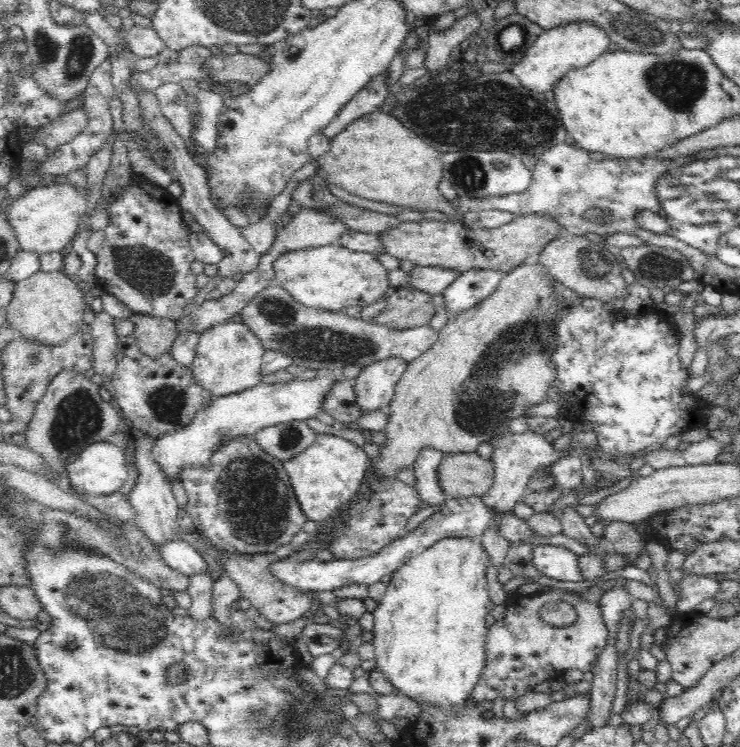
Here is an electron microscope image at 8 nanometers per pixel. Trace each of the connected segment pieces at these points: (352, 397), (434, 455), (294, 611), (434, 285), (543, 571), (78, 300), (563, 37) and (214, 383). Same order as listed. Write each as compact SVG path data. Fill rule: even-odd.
M344 378L333 383L325 392L319 404L319 411L329 414L336 422L345 424L360 418L356 404L355 381Z
M424 446L420 448L418 457L412 464L415 471L416 485L421 501L426 501L430 506L443 504L446 496L436 485L436 468L446 454L434 448Z
M275 553L259 554L254 556L236 556L235 559L228 560L227 575L239 585L241 596L248 598L253 607L258 611L261 622L269 627L279 624L294 622L314 607L314 599L311 594L304 594L302 591L294 590L284 586L270 577L268 566L276 560Z
M416 265L409 273L409 284L414 285L414 287L420 290L431 292L433 295L444 295L448 290L448 286L452 286L458 278L462 278L462 274L462 270L446 266Z
M540 545L532 549L533 568L541 576L559 581L579 582L577 555L566 548Z
M40 269L19 280L14 300L7 308L6 320L17 334L59 345L81 330L88 306L84 290L67 273Z
M572 20L542 32L536 43L526 51L520 64L516 64L512 72L520 79L525 88L543 93L553 90L553 84L568 69L580 68L596 60L597 56L608 52L613 39L610 34L595 21Z
M230 319L217 321L201 332L196 345L195 357L190 364L194 382L211 392L214 398L250 390L261 383L261 368L266 351L244 323Z

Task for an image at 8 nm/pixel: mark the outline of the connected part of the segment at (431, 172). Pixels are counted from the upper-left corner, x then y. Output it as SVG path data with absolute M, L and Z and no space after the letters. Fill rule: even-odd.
M374 111L355 120L344 132L340 132L331 140L330 152L322 164L323 174L327 181L346 192L374 200L398 210L412 210L412 212L442 212L442 214L459 215L461 219L464 212L454 210L453 205L446 199L440 190L444 179L443 153L437 148L420 140L416 134L412 136L410 130L402 126L392 115L381 111Z

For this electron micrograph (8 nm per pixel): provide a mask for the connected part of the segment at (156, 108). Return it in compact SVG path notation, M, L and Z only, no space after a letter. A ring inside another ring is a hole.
M140 83L135 87L142 114L147 118L153 131L157 134L168 151L170 151L170 156L174 159L175 169L179 174L177 181L180 183L180 186L182 186L182 195L177 198L179 209L181 211L184 210L184 212L190 212L190 214L194 216L194 220L200 224L200 228L202 228L204 235L220 247L222 251L222 260L217 264L218 271L216 280L223 281L232 279L235 274L242 274L243 272L252 270L258 262L260 253L258 253L256 247L244 237L242 229L230 222L226 215L218 212L213 207L214 204L212 204L211 198L209 197L205 168L200 167L196 164L194 159L192 159L193 152L191 151L191 147L188 146L189 143L178 136L178 133L173 129L170 121L164 116L155 90L143 88Z

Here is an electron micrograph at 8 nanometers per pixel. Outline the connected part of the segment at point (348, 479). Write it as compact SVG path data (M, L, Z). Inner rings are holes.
M318 434L313 446L283 466L307 522L318 524L330 521L350 503L367 477L370 460L362 448L346 439Z

